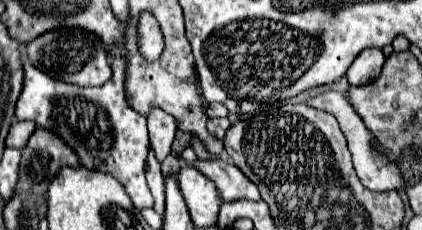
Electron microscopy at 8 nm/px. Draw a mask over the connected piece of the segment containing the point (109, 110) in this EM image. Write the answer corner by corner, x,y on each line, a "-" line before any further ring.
116,43
108,54
113,75
102,87
80,87
66,81
56,81
36,69
34,65
24,65
24,89
16,103
18,121
34,121
38,127
54,129
58,137
64,137
72,151
76,151
80,167
92,171
112,173
122,181
128,197
136,209
152,207
152,195
145,177
146,157
148,157
148,129
146,117
136,113
126,99
126,49

